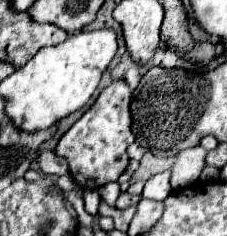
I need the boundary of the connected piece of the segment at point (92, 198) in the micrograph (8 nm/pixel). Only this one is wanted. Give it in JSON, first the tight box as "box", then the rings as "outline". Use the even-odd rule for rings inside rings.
{"box":[83,190,101,216],"outline":[[[85,190],[83,200],[85,200],[85,210],[95,216],[99,210],[99,204],[101,204],[101,196],[97,194],[97,190]]]}

